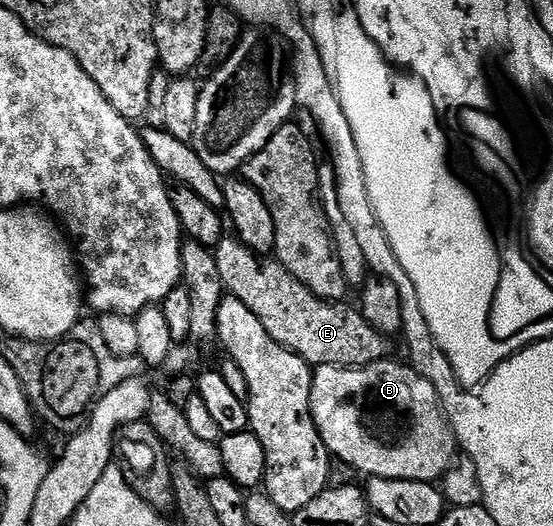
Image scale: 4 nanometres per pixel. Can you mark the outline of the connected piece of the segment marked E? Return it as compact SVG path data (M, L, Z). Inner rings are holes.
M230 234L223 237L221 243L214 249L220 278L225 286L225 291L236 297L256 318L260 318L260 326L272 334L280 346L292 350L300 358L304 358L307 364L317 366L319 364L337 364L339 368L362 368L365 364L374 364L376 361L389 357L389 339L384 338L372 328L357 307L349 308L349 303L321 300L304 282L300 282L277 259L267 258L265 255L252 251L247 244L243 244L237 235Z

